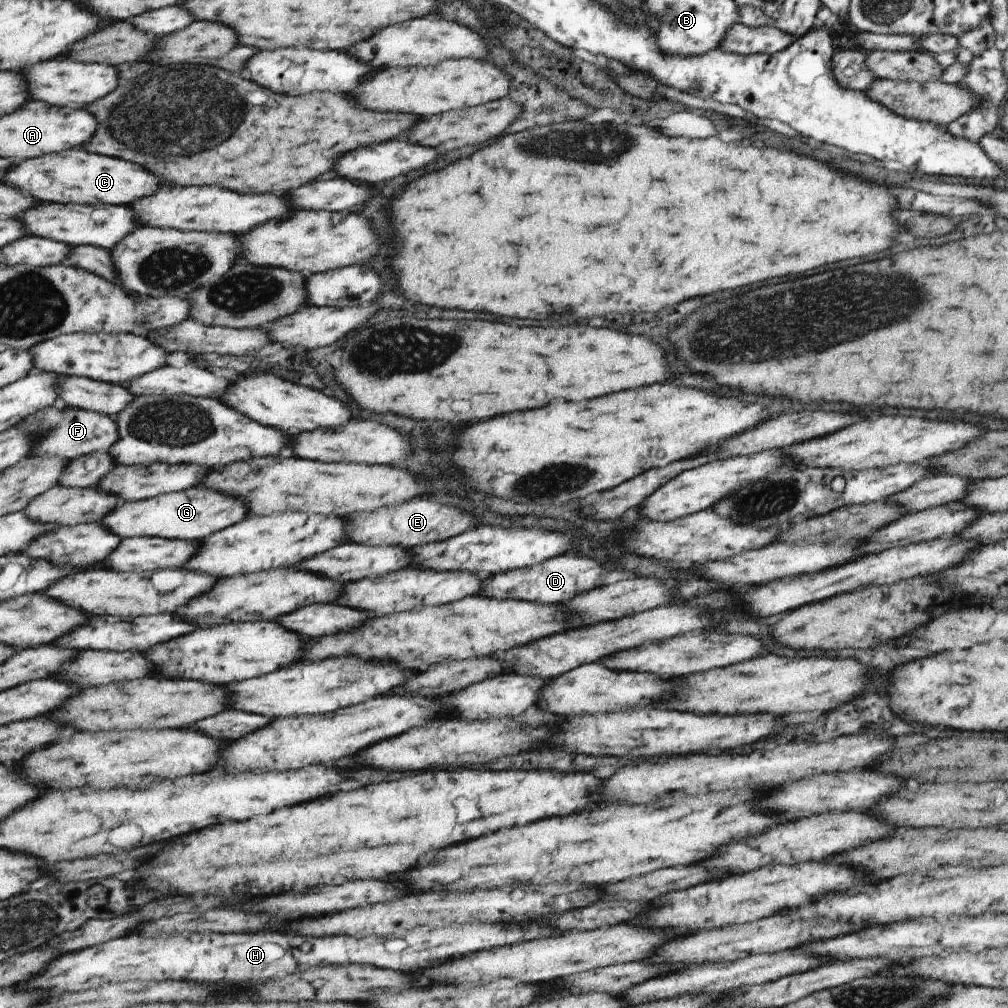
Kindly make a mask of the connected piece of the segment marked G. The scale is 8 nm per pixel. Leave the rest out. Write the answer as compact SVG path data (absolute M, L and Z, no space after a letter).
M191 487L182 491L163 493L145 500L123 501L107 516L101 516L99 525L117 538L159 537L164 539L201 540L213 532L227 528L247 516L245 504L220 492Z

